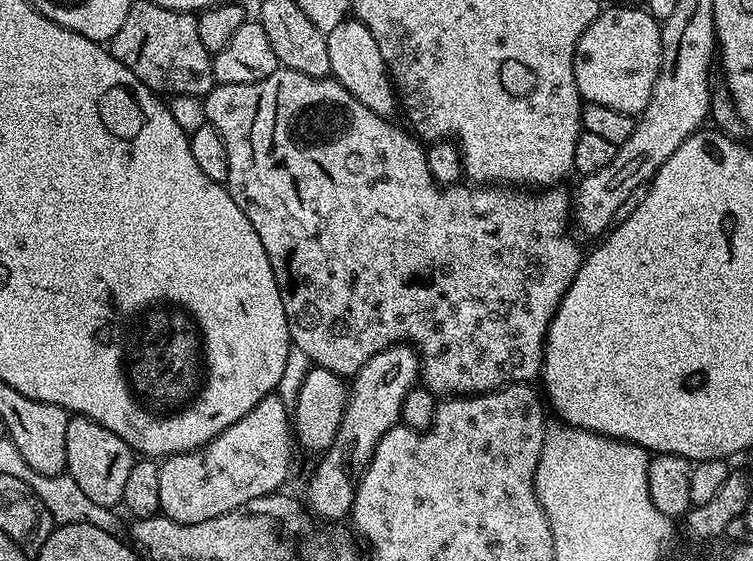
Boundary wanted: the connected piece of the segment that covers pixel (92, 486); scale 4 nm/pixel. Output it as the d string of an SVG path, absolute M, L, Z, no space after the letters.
M73 415L66 426L66 462L67 475L78 482L82 494L86 494L90 502L110 509L115 509L121 503L122 489L126 487L134 453L130 445L118 438L118 434L84 416Z

